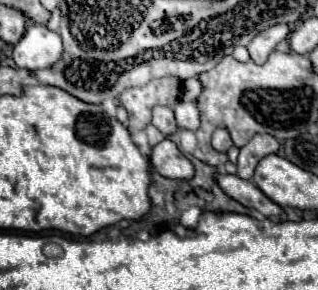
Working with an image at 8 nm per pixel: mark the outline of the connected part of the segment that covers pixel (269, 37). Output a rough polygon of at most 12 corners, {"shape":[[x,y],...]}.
{"shape":[[288,25],[258,33],[248,45],[252,61],[262,65],[288,37]]}

